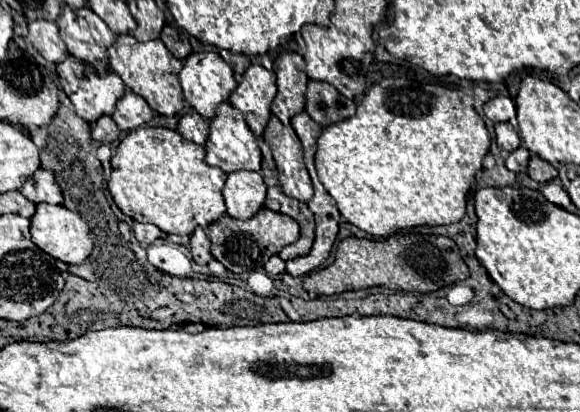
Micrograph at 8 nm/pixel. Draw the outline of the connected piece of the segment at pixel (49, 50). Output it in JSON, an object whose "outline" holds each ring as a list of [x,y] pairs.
{"outline":[[[32,21],[30,25],[30,41],[40,51],[40,55],[50,63],[60,63],[68,57],[68,49],[58,35],[56,23],[50,21]]]}

